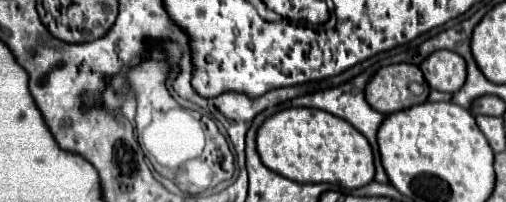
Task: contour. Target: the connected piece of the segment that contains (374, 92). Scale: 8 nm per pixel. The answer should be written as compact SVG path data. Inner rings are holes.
M396 63L380 67L366 83L364 95L372 109L376 109L382 115L390 115L394 111L408 109L412 105L424 103L428 97L428 85L422 77L422 71L416 65L410 63ZM408 83L422 83L424 93L412 95L408 91Z

